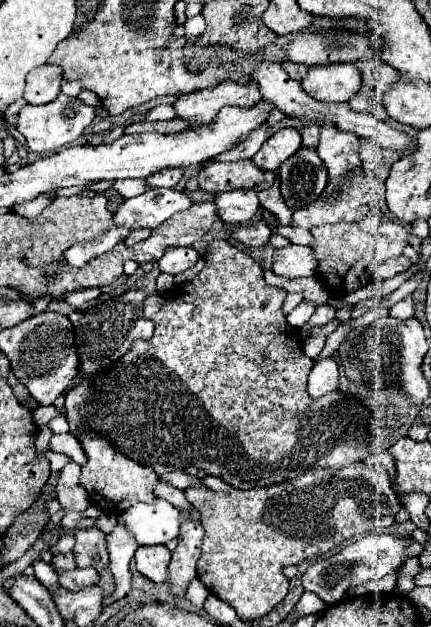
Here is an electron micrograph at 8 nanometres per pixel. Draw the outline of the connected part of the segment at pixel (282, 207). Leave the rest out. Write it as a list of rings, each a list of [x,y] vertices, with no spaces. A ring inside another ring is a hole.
[[[276,175],[274,185],[270,189],[258,193],[258,199],[260,199],[260,205],[264,209],[268,209],[270,213],[274,213],[280,219],[280,225],[290,225],[290,221],[292,221],[292,209],[286,207],[286,203],[280,197],[280,181],[278,181],[278,175]]]

